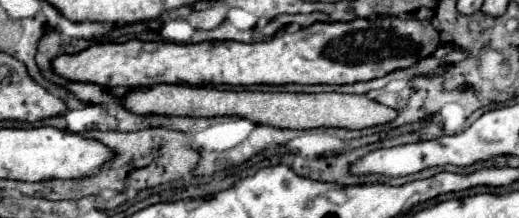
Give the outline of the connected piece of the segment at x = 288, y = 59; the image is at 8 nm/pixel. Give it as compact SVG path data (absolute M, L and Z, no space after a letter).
M374 17L354 19L348 23L314 23L299 28L296 33L276 33L268 41L260 43L234 43L234 41L210 41L210 43L168 43L168 41L126 41L126 43L96 43L80 53L62 53L52 61L52 69L68 79L94 83L100 87L152 87L156 83L178 83L178 85L286 85L286 84L330 84L344 85L356 81L370 81L384 77L396 69L410 67L424 57L430 57L440 45L440 35L430 21L422 23L416 19L402 17Z

